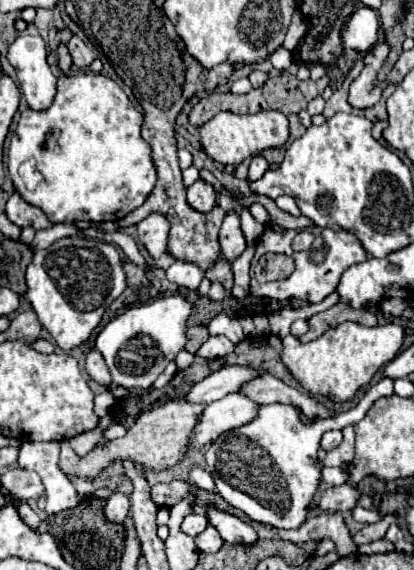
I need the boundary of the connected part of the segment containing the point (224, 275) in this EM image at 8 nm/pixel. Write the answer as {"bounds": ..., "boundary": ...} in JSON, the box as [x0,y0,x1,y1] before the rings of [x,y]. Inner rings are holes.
{"bounds":[205,257,233,291],"boundary":[[[223,257],[215,263],[215,267],[211,267],[211,269],[205,271],[205,277],[207,277],[209,281],[217,281],[217,283],[221,283],[221,285],[225,287],[225,291],[229,291],[231,285],[233,285],[231,265],[229,265],[229,261],[223,261]]]}

